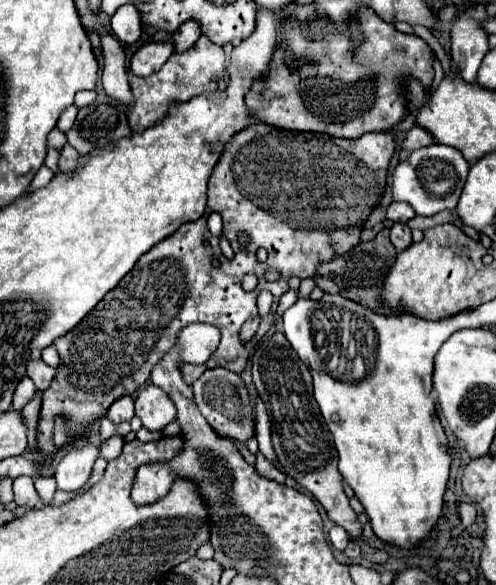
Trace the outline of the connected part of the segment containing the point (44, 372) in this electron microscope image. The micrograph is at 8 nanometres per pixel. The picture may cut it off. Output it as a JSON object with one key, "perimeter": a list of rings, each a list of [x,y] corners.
{"perimeter":[[[30,361],[28,365],[26,365],[26,373],[28,373],[28,377],[34,381],[34,385],[36,385],[36,389],[38,391],[44,391],[50,383],[52,383],[52,379],[56,377],[56,369],[54,367],[50,367],[50,365],[46,365],[44,361]]]}

